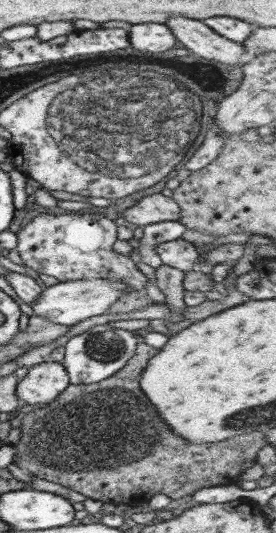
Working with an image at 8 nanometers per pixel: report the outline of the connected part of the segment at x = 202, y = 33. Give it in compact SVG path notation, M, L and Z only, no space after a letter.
M183 16L167 19L164 23L174 33L176 40L182 43L184 47L203 59L212 59L215 62L221 62L225 65L235 65L239 57L245 52L244 45L237 43L215 33L206 23L201 23L198 19L185 19Z

